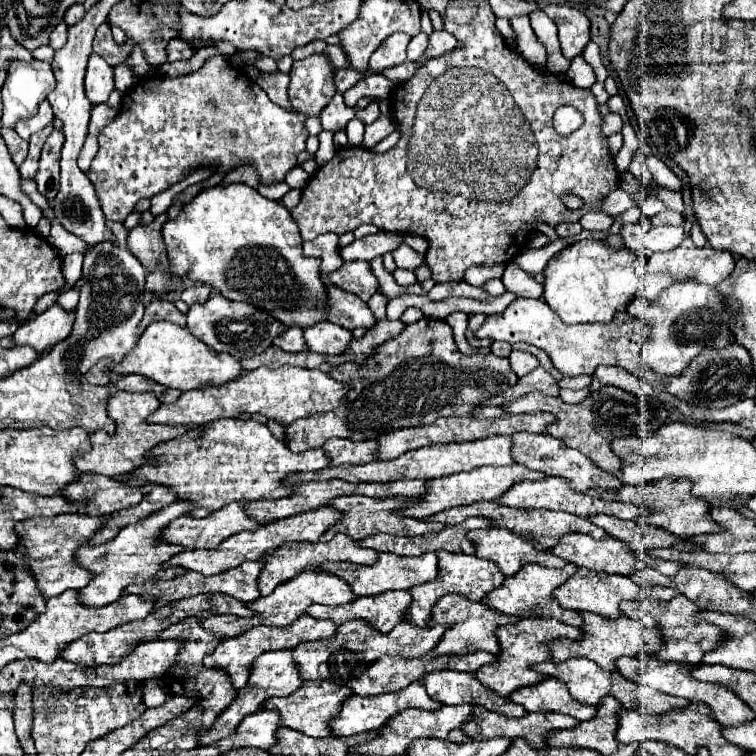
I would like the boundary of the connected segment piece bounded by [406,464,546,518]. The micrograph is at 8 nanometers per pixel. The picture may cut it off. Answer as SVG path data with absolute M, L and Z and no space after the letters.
M514 464L514 466L484 466L484 468L474 468L472 472L460 472L460 474L452 474L448 478L436 478L436 480L430 480L428 482L428 492L424 496L420 496L420 502L414 504L412 508L406 510L406 514L414 516L414 518L430 518L446 508L452 508L452 506L466 506L470 502L476 502L476 500L496 500L500 498L502 494L506 494L516 482L524 482L524 480L544 480L546 476L542 472L536 472L536 470L528 470L528 466L520 466L520 464Z

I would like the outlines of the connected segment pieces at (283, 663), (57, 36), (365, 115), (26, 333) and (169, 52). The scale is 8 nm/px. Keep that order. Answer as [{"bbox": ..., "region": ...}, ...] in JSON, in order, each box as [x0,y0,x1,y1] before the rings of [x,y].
[{"bbox":[200,650,302,744],"region":[[[278,650],[278,652],[266,652],[262,654],[260,658],[254,660],[254,668],[252,668],[252,674],[250,674],[250,680],[244,688],[240,688],[236,700],[228,706],[228,710],[224,710],[220,714],[220,718],[214,722],[212,730],[208,730],[208,734],[202,734],[200,736],[200,744],[214,744],[222,738],[228,738],[236,732],[236,728],[240,726],[240,722],[248,716],[248,714],[254,714],[254,712],[260,712],[264,702],[272,696],[290,696],[294,690],[298,690],[302,686],[302,678],[298,674],[298,668],[296,668],[296,662],[292,658],[292,650]]]},{"bbox":[50,20,68,50],"region":[[[62,20],[62,22],[58,22],[58,26],[54,28],[54,32],[52,32],[52,36],[50,36],[50,46],[54,48],[54,50],[60,50],[62,46],[64,46],[64,42],[66,42],[66,30],[68,30],[68,26],[66,26],[66,22]]]},{"bbox":[356,102,380,124],"region":[[[372,102],[372,104],[368,104],[364,110],[358,110],[356,112],[356,116],[364,122],[364,124],[372,124],[378,116],[380,116],[380,110],[378,110],[378,104],[376,102]]]},{"bbox":[12,304,74,354],"region":[[[54,304],[46,312],[30,320],[26,326],[20,326],[12,334],[12,346],[30,346],[38,354],[44,354],[70,334],[72,324],[74,312],[66,312],[58,304]]]},{"bbox":[166,38,194,62],"region":[[[172,38],[168,40],[166,44],[166,56],[168,56],[168,62],[174,62],[174,60],[186,60],[194,54],[194,50],[180,38]]]}]

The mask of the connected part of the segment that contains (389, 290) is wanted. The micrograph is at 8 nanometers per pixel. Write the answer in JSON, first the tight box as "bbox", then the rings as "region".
{"bbox":[370,258,426,298],"region":[[[374,258],[370,262],[370,266],[372,266],[372,270],[374,270],[374,274],[376,274],[378,282],[380,282],[382,294],[386,294],[388,298],[396,298],[396,296],[402,296],[402,294],[426,294],[418,282],[412,284],[412,286],[400,286],[400,284],[396,284],[394,276],[384,270],[382,258]]]}

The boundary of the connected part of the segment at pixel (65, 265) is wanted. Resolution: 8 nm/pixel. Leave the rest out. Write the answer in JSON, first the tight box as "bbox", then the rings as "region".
{"bbox":[62,252,82,286],"region":[[[74,252],[62,258],[62,274],[66,278],[66,286],[72,286],[82,276],[82,254]]]}

